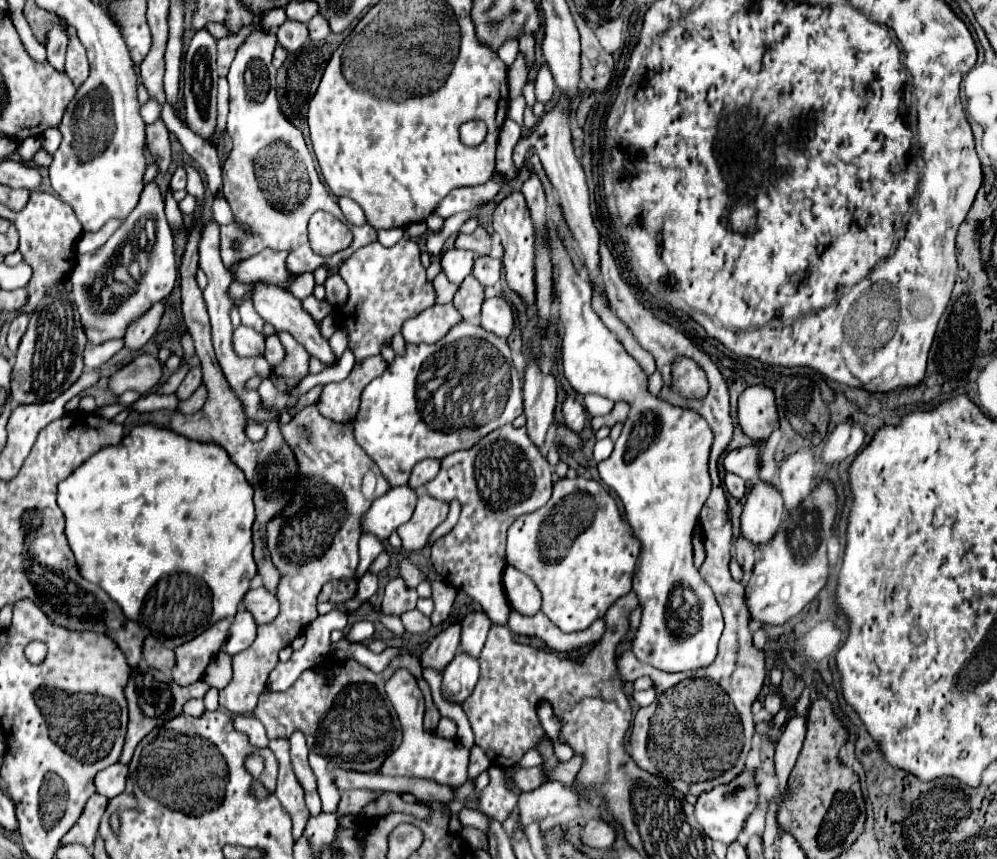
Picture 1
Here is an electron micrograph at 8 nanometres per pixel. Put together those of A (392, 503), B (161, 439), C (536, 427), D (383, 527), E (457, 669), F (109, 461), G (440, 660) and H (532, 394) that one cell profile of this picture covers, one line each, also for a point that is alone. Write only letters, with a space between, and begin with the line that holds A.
A D
B F
C H
E
G

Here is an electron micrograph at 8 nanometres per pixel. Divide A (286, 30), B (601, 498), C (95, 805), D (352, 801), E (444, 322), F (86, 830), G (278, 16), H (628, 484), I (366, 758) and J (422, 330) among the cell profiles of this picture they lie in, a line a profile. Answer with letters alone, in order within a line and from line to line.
A
B
C F
D
E J
G
H
I

